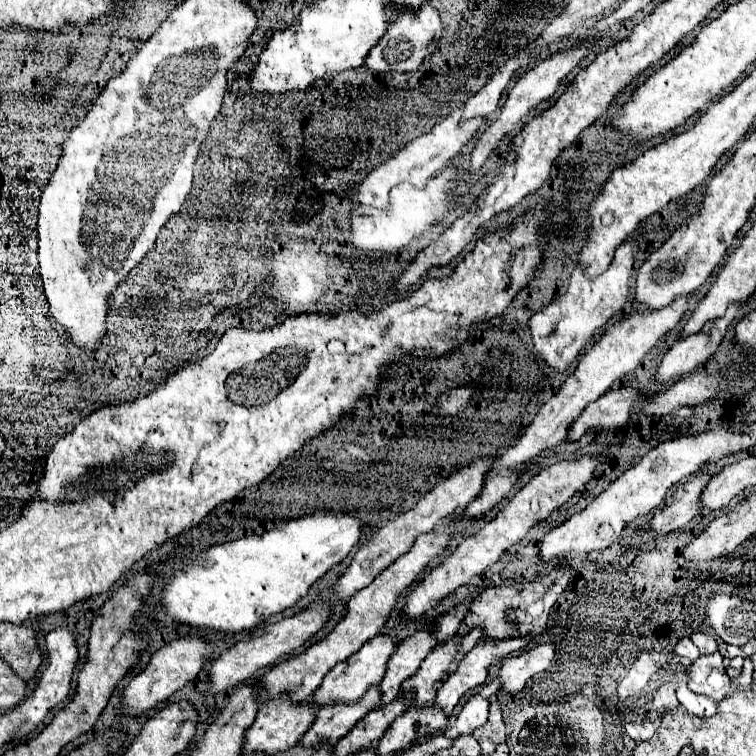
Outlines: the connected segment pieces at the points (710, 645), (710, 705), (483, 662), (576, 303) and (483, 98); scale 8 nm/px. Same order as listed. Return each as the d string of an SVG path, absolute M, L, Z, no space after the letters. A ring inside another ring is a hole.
M694 633L692 635L692 643L700 649L702 655L710 655L710 653L714 653L718 649L714 637L712 635L706 635L706 633Z
M678 687L676 689L676 697L680 701L682 707L686 707L692 715L700 715L700 717L708 717L712 713L716 713L716 701L712 699L706 699L702 695L696 695L692 693L688 687Z
M508 637L500 641L480 639L478 645L470 653L466 653L458 669L448 677L448 681L444 681L434 705L450 715L460 697L470 687L482 685L492 667L496 667L504 657L520 653L528 645L528 641L530 637Z
M628 237L616 249L612 265L600 277L584 277L582 269L574 269L568 291L556 301L552 301L548 307L544 307L540 313L532 315L530 333L534 339L536 353L554 371L566 371L578 357L580 349L584 349L592 341L598 329L624 307L630 295L630 277L636 255L638 255L638 243L632 237Z
M512 57L498 73L494 73L492 79L487 81L486 87L480 89L474 97L468 99L466 104L464 104L462 121L477 116L485 117L490 113L494 113L502 97L502 91L508 87L508 83L512 81L514 73L516 73L524 63L526 63L526 59Z

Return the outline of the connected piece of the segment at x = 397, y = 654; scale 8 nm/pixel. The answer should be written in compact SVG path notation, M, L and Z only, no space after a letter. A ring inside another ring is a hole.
M424 623L424 625L420 625L414 635L406 637L406 639L396 647L392 659L388 661L388 671L386 671L386 675L384 675L382 683L380 683L380 685L382 685L382 703L380 703L380 707L384 707L386 703L394 701L394 699L400 695L400 681L412 677L412 673L416 673L418 665L424 661L424 657L426 657L434 647L436 647L434 623Z

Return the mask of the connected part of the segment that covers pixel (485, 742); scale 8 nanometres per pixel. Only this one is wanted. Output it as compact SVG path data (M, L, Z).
M490 701L488 721L486 721L484 727L476 729L474 737L480 743L482 755L494 753L496 745L506 741L506 729L504 729L504 721L502 721L502 711L500 711L500 705L496 701Z

